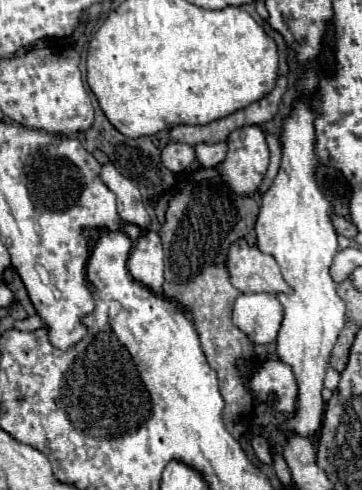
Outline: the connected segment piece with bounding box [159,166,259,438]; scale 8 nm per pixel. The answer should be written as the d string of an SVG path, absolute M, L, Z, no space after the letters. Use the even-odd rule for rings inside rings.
M195 166L185 186L169 200L167 222L159 232L167 254L163 294L193 314L201 348L209 366L219 378L219 390L225 400L223 422L235 438L239 438L247 428L253 406L251 392L243 384L241 372L237 370L237 360L251 358L255 352L253 342L231 320L233 302L241 292L229 280L227 250L241 238L247 240L247 244L255 244L253 226L257 220L257 210L259 204L249 196L235 194L227 182L223 182L217 168Z

